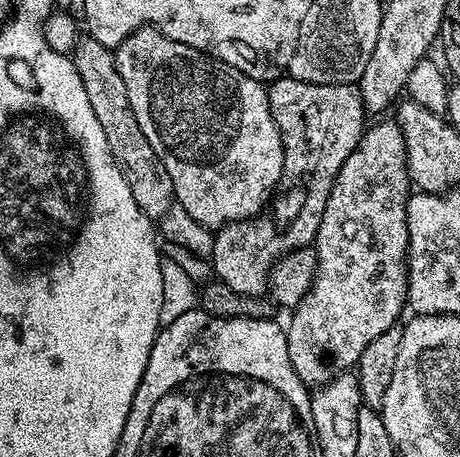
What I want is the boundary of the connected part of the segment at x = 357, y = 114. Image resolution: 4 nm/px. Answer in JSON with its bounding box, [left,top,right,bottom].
[210,74,369,296]

